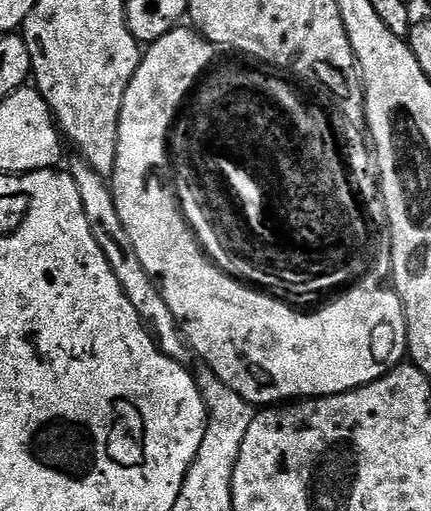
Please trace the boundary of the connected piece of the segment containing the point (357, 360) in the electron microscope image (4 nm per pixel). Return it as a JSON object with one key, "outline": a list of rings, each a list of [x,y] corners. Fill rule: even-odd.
{"outline":[[[179,28],[168,32],[160,40],[149,43],[124,96],[112,189],[116,212],[140,256],[143,268],[157,283],[172,316],[180,323],[181,333],[190,350],[197,357],[199,354],[201,361],[213,369],[228,388],[255,407],[270,408],[287,400],[327,398],[372,384],[399,365],[408,354],[402,301],[387,283],[385,286],[377,280],[371,281],[368,292],[360,292],[358,300],[355,301],[350,294],[350,298],[342,298],[338,306],[330,306],[326,314],[318,314],[318,318],[302,318],[302,314],[290,314],[290,310],[286,310],[287,302],[264,294],[253,285],[248,288],[241,284],[234,286],[220,268],[206,266],[206,258],[198,254],[198,246],[194,246],[190,234],[186,234],[186,226],[182,226],[182,218],[178,218],[178,210],[174,210],[174,190],[166,190],[159,173],[164,168],[162,134],[166,134],[166,122],[170,122],[170,114],[174,114],[178,98],[186,94],[186,86],[194,82],[194,74],[206,66],[206,58],[210,58],[208,42],[197,30]],[[362,313],[370,314],[370,319],[362,318]]]}

